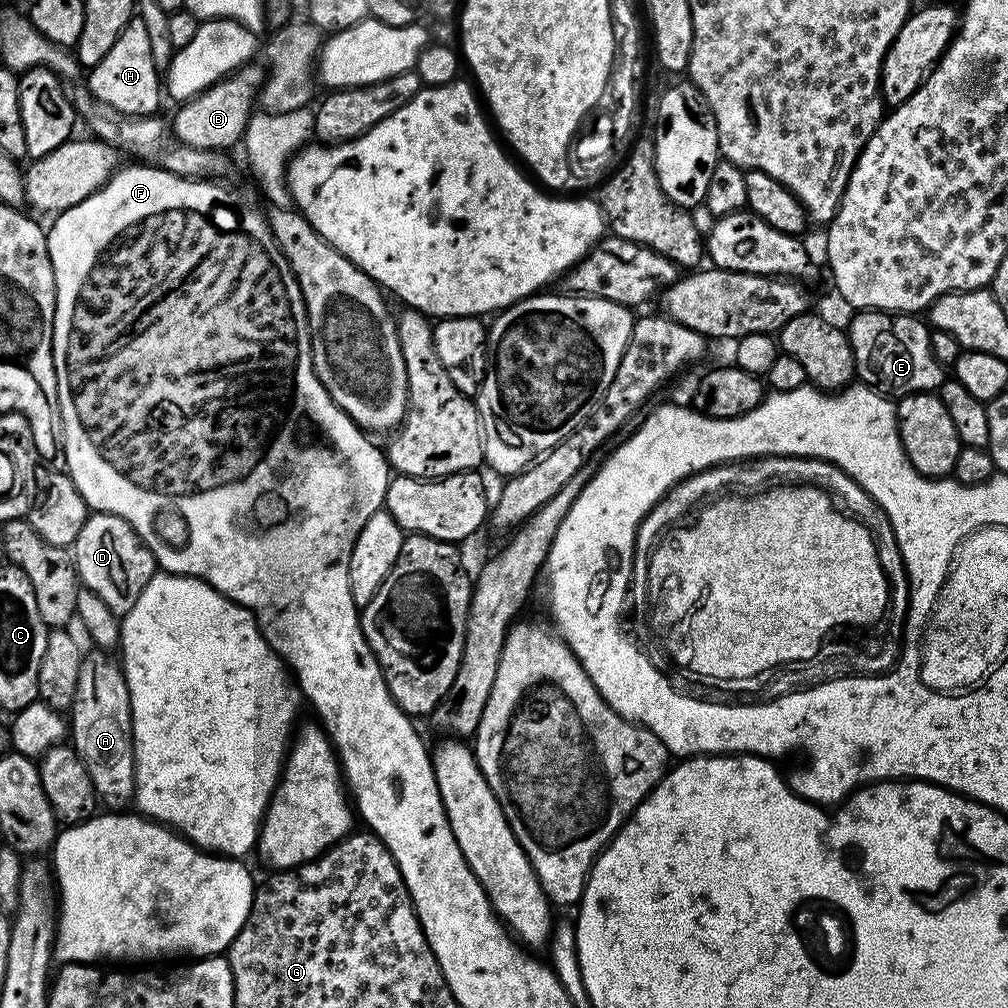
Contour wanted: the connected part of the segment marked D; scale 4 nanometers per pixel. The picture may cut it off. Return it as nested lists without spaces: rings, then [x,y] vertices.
[[[107,512],[89,515],[74,545],[74,563],[79,583],[98,596],[117,614],[129,612],[138,602],[144,584],[158,571],[158,562],[145,551],[144,543],[125,520]]]

